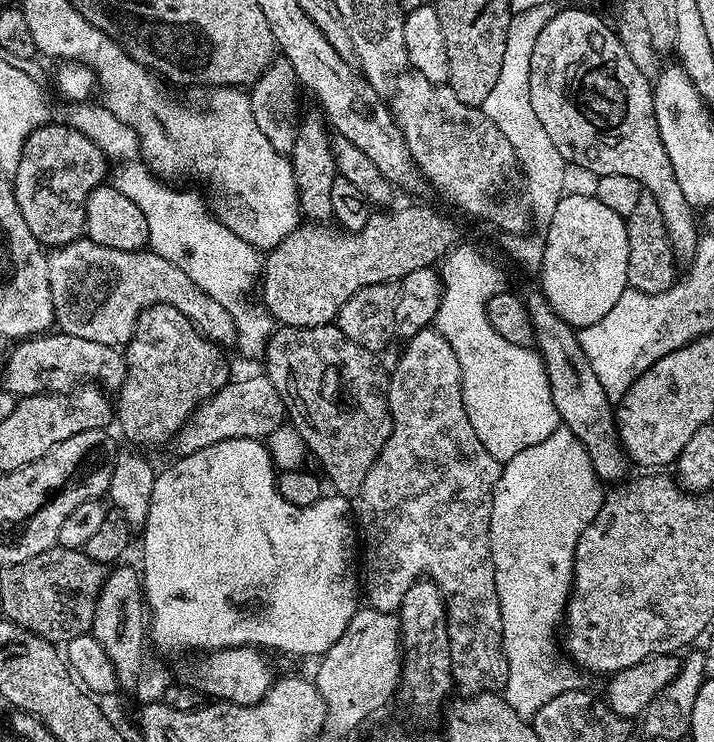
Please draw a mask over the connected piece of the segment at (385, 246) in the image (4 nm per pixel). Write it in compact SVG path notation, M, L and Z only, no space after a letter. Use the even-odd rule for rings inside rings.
M400 208L397 212L388 212L392 210L376 210L371 213L369 220L362 229L357 232L345 231L340 226L327 228L329 225L324 222L304 222L300 227L296 228L278 244L274 249L271 249L263 257L262 271L258 281L258 297L259 303L262 305L265 312L271 314L273 321L277 325L285 328L309 328L310 326L322 326L335 321L336 315L340 313L340 307L354 294L358 294L358 290L362 290L366 286L374 286L375 284L392 284L404 279L406 274L414 274L414 270L422 270L439 265L445 256L455 248L458 244L456 239L456 224L448 216L443 216L440 212L435 212L432 208Z

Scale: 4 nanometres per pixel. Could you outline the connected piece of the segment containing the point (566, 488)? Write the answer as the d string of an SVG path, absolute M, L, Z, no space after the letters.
M563 426L556 428L554 434L550 434L550 438L546 438L545 441L538 442L537 445L530 446L529 449L522 450L519 454L514 454L514 458L503 461L496 489L492 491L490 554L494 562L494 582L496 583L496 593L498 594L498 606L502 610L502 638L504 639L504 653L508 663L508 677L504 683L502 695L504 701L510 706L514 706L514 710L519 716L531 718L536 715L538 710L542 710L542 706L546 706L546 702L550 702L550 698L554 698L563 692L577 691L581 687L581 669L577 668L571 659L562 655L562 648L558 643L558 629L561 627L564 614L568 610L568 595L572 592L572 571L574 570L578 538L582 534L582 530L586 530L586 526L590 526L590 522L594 522L605 495L605 485L598 478L598 474L590 462L586 446L582 446L582 442L578 442L578 438L574 438L572 431Z

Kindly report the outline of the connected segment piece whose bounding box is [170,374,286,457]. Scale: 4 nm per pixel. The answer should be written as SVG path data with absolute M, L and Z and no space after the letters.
M267 375L248 376L245 380L229 379L226 386L222 386L222 390L214 393L209 400L203 400L192 412L191 418L182 426L182 430L171 441L170 448L176 451L177 457L189 456L198 450L202 450L206 446L214 446L214 442L222 442L230 438L250 438L251 440L263 441L265 438L272 436L279 428L285 427L286 416L284 420L284 412L286 413L286 405L284 399L278 394L278 390L274 390L274 386L268 380Z

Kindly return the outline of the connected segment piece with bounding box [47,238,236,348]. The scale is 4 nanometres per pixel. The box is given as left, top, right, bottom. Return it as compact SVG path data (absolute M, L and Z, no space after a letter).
M81 238L62 245L61 248L53 248L47 253L48 273L50 274L50 294L54 298L54 314L56 315L55 327L61 332L70 334L74 338L86 338L86 342L102 342L111 348L120 348L127 345L134 334L134 326L138 318L150 306L155 304L172 304L174 310L182 310L190 322L208 340L213 340L221 346L235 345L236 327L234 318L226 308L214 302L174 262L166 262L156 252L141 250L110 250L110 246L98 246L98 242Z

